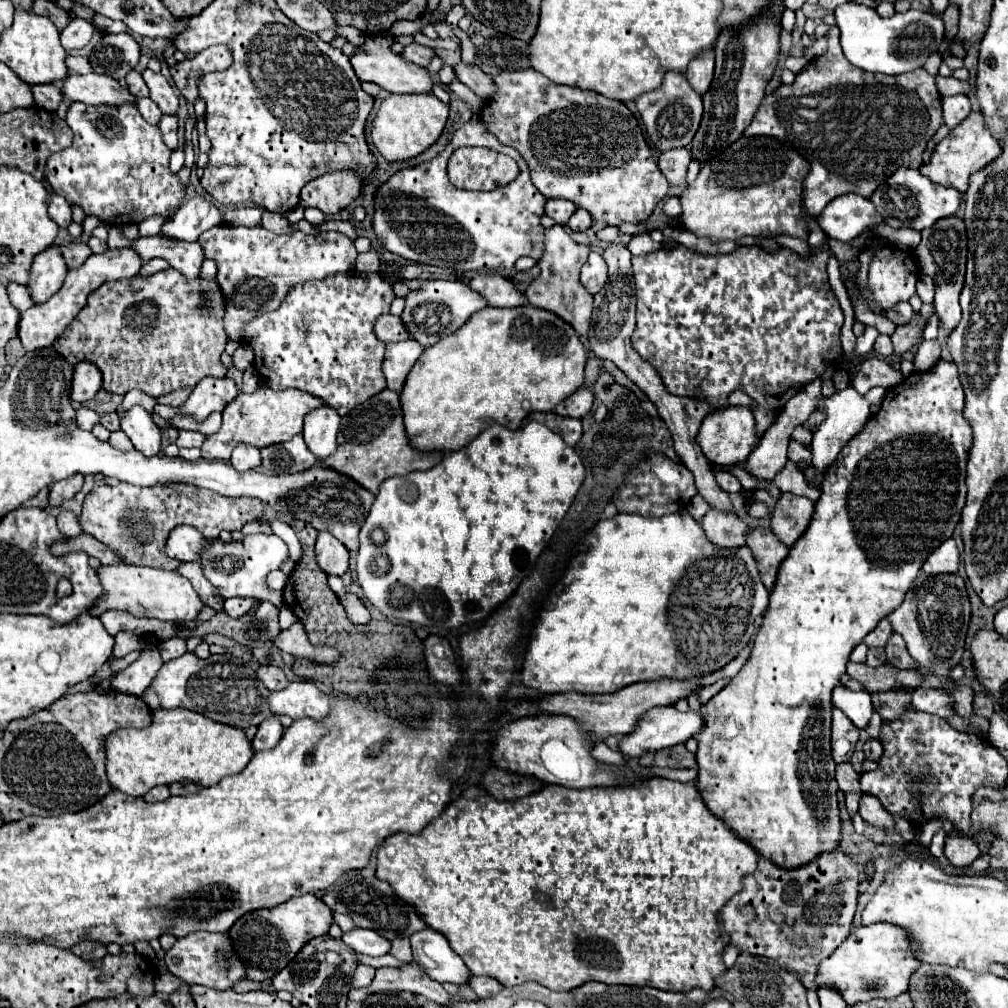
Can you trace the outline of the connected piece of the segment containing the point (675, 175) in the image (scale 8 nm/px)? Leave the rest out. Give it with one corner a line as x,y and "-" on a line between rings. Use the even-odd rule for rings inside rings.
676,148
676,150
668,150
660,154
660,162
658,168
660,172
668,178
670,184
682,186
686,180
686,170
688,170
688,162
690,162
690,152
686,148

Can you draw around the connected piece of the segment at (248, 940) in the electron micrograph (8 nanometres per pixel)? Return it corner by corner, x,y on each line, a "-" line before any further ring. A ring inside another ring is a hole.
306,894
290,898
288,902
274,908
262,908
254,910
252,914
244,914
230,928
228,936
234,946
234,952
246,966
246,978
264,984
272,980
308,940
326,934
330,924
332,912
328,914
328,906
316,894

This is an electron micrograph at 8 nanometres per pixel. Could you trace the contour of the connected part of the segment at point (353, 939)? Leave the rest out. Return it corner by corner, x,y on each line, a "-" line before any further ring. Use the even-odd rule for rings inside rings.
352,928
344,932
342,942
350,946
354,952
366,956
382,956
388,954
390,950
390,942
386,938
382,938
374,930
364,930
364,928

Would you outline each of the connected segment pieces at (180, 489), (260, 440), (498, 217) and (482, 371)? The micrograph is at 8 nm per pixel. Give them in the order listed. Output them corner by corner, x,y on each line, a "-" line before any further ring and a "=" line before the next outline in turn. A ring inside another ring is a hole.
116,484
116,486
98,486
94,488
82,508
80,524
86,534
92,534
96,540
118,552
126,564
152,566
162,570
178,570
180,562
166,556
166,540
168,534
180,526
188,524
206,540
216,540
222,530
234,532
242,530
248,522
258,522
264,518
264,504
252,498
226,498
212,490
184,486
184,484
168,484
154,488
140,488
132,484
=
260,386
254,394
238,394
226,408
224,408
224,418
222,418
222,428
208,436
204,446
202,446
202,456
208,460
228,460
236,444
246,442
256,448
272,446
286,442
294,438
296,434
302,434
302,422
304,416
316,408
324,406
320,398
302,392
302,390
272,390
268,386
=
470,118
454,132
450,144
436,158
398,170
376,190
372,230
384,250
418,264
460,272
514,268
518,258
532,256
538,260
542,254
544,226
540,224
540,216
544,214
544,204
546,198
532,184
524,158
514,148
500,144
478,118
-
470,144
512,156
520,166
522,178
492,192
466,192
454,188
446,174
448,158
454,150
=
532,304
516,308
488,306
472,314
456,334
426,348
410,370
404,390
400,392
406,434
412,440
412,446
422,452
454,452
464,448
492,424
516,430
530,412
552,412
564,398
574,394
584,382
584,366
586,348
576,330
572,330
560,316

